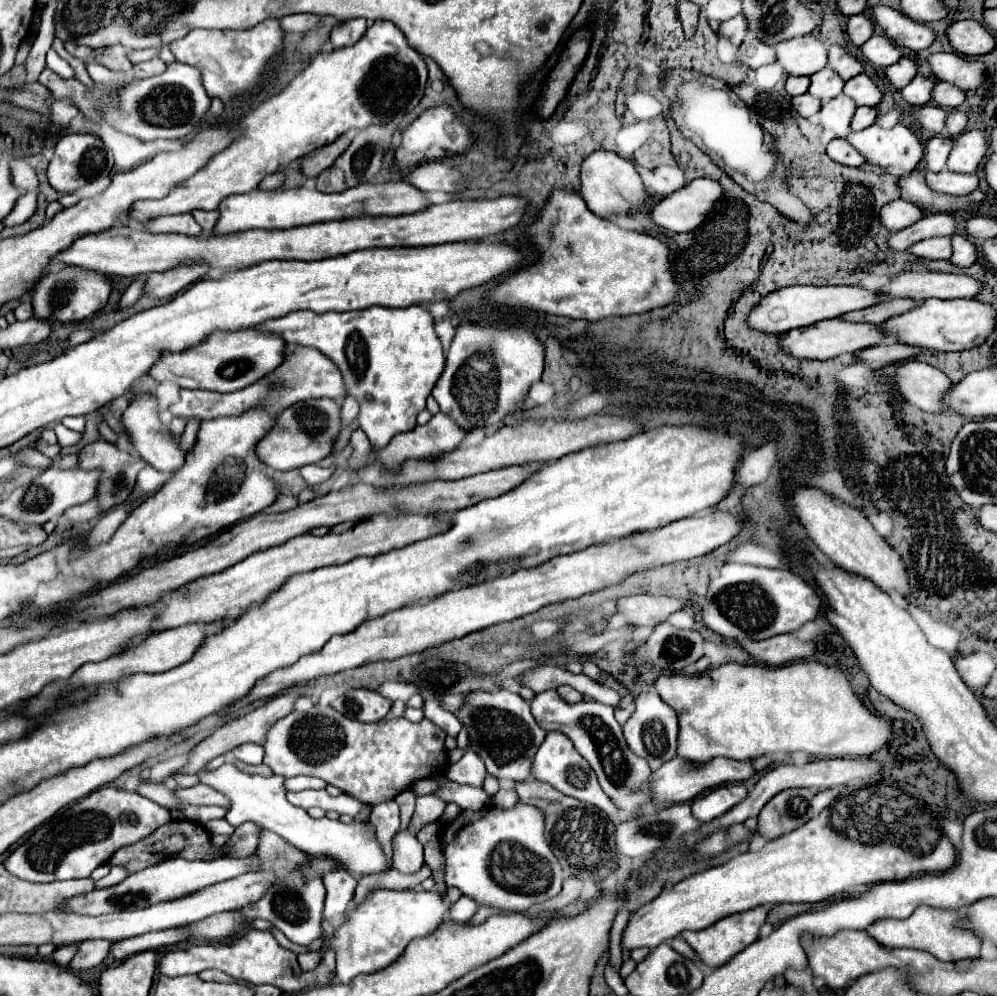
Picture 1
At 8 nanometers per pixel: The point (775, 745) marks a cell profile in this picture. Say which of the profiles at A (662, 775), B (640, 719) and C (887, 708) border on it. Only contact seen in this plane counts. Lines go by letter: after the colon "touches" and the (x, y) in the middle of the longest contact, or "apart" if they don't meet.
A: touches (711, 758)
B: touches (674, 712)
C: touches (883, 716)

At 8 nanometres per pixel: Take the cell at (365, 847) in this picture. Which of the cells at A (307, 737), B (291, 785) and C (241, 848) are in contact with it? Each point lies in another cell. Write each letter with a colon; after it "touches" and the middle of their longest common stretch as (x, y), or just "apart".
A: touches (280, 775)
B: touches (285, 786)
C: touches (249, 821)

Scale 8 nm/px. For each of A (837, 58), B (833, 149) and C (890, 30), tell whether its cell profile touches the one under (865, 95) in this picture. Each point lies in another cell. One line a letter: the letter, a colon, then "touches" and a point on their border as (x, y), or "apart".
A: touches (855, 76)
B: apart
C: apart

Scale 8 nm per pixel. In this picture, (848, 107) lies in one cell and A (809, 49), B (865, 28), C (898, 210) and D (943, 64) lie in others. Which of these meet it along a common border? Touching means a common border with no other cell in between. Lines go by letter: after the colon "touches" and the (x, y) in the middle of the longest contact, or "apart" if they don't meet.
A: apart
B: apart
C: apart
D: apart

